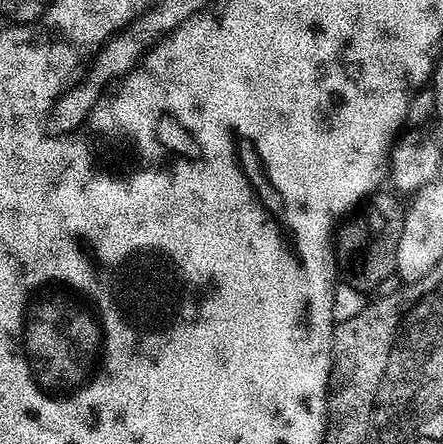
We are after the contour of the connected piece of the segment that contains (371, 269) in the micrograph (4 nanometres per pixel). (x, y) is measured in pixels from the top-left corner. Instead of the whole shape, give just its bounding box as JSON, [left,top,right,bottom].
[336,191,407,291]

